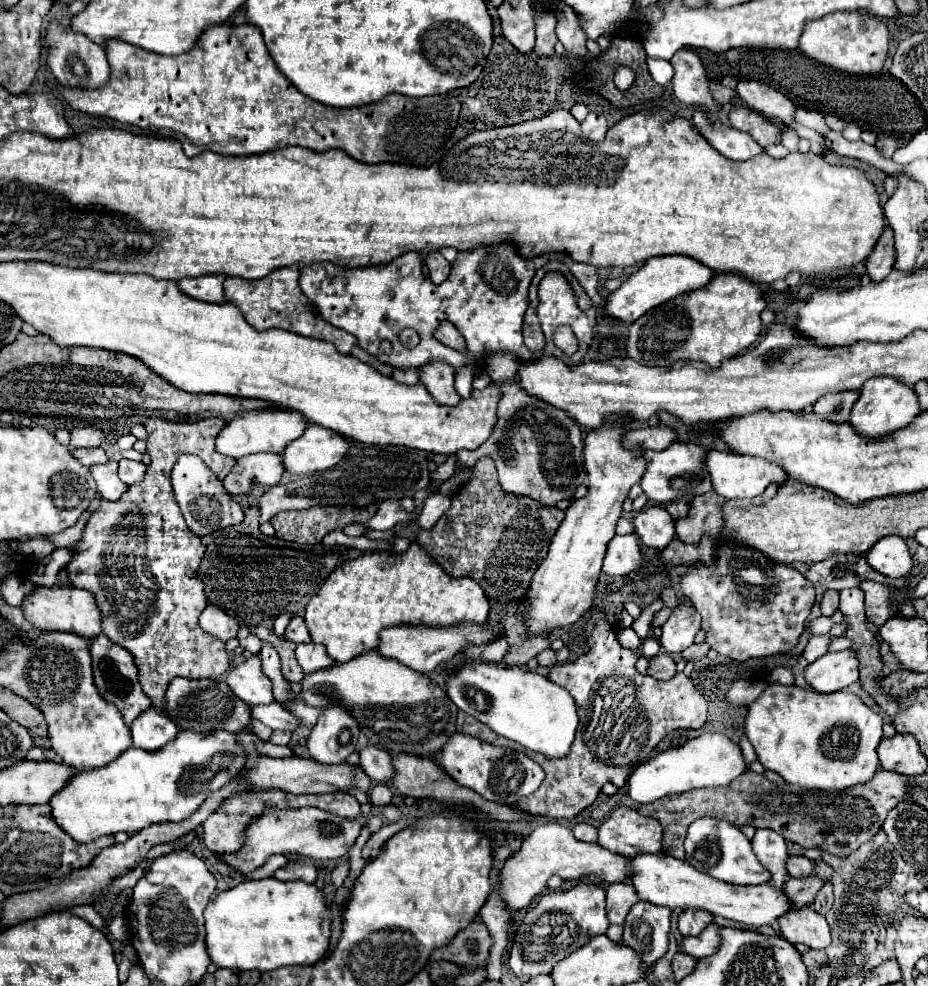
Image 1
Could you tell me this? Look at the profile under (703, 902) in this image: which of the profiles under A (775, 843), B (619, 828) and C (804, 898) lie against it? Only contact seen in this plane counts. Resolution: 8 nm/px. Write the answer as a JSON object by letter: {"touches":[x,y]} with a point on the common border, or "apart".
{"A":{"touches":[775,886]},"B":{"touches":[645,853]},"C":{"touches":[789,898]}}

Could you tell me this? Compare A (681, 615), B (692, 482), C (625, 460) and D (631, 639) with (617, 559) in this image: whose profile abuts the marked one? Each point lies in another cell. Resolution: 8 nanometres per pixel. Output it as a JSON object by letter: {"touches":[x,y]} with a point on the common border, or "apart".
{"A":"apart","B":"apart","C":{"touches":[605,553]},"D":"apart"}

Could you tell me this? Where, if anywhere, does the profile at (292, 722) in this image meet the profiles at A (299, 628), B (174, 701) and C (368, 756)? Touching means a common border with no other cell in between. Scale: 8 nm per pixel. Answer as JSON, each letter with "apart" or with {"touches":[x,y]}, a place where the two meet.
{"A":"apart","B":{"touches":[249,712]},"C":"apart"}

